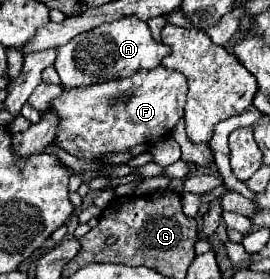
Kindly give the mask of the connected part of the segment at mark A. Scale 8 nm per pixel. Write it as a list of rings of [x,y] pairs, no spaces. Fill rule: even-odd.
[[[125,16],[115,22],[105,22],[63,44],[59,48],[59,58],[55,60],[55,70],[61,76],[61,86],[65,90],[73,90],[113,78],[127,78],[143,68],[155,68],[169,52],[171,48],[167,44],[157,42],[151,36],[151,28],[147,26],[147,22]]]

